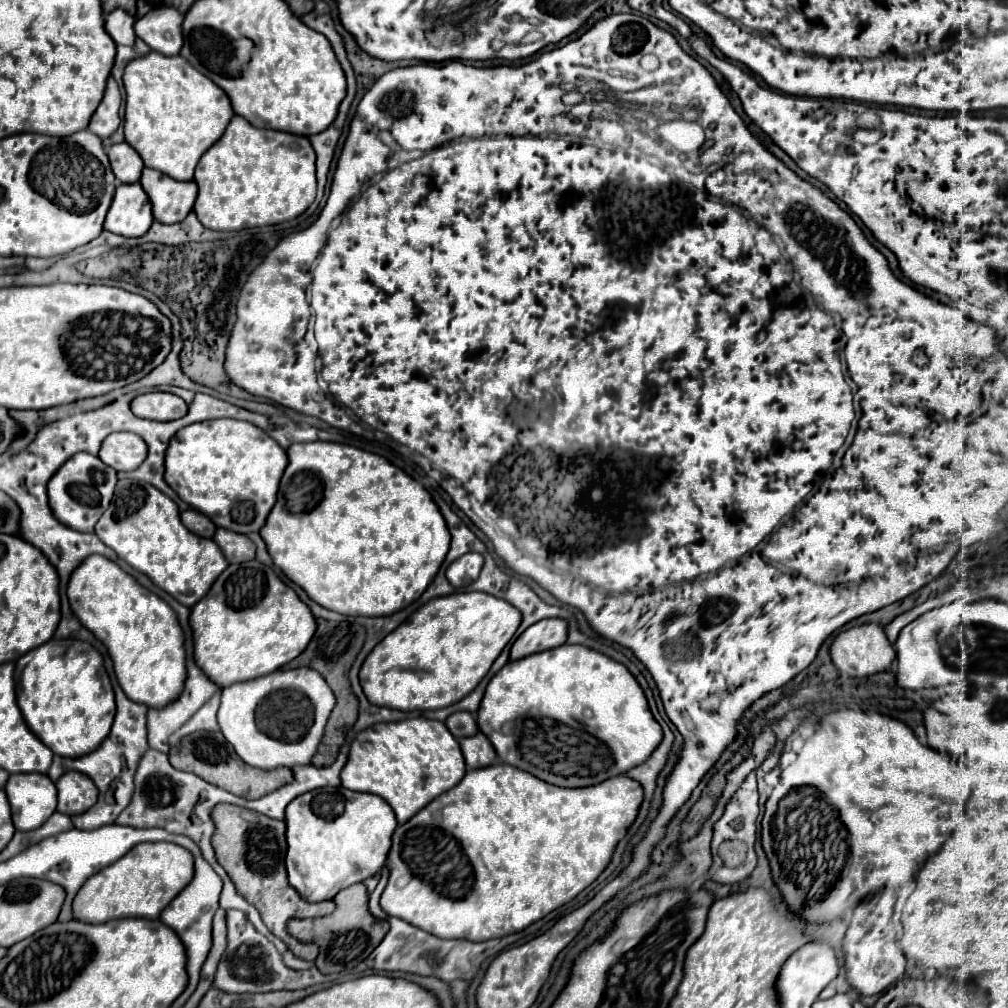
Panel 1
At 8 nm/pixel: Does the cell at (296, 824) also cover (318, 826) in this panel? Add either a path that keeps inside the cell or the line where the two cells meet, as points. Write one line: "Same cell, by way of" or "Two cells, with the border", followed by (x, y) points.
Same cell, by way of (307, 826)

